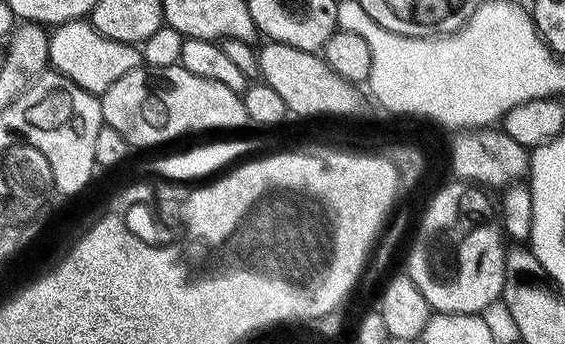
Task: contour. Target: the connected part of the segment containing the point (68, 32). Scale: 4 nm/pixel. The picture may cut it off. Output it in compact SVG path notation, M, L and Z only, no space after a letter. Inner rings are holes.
M87 18L59 24L49 34L48 40L48 61L51 70L64 75L70 81L74 81L74 85L97 97L103 95L106 89L110 89L110 85L114 85L118 77L126 77L126 73L130 73L142 63L142 51L139 46L104 36Z

